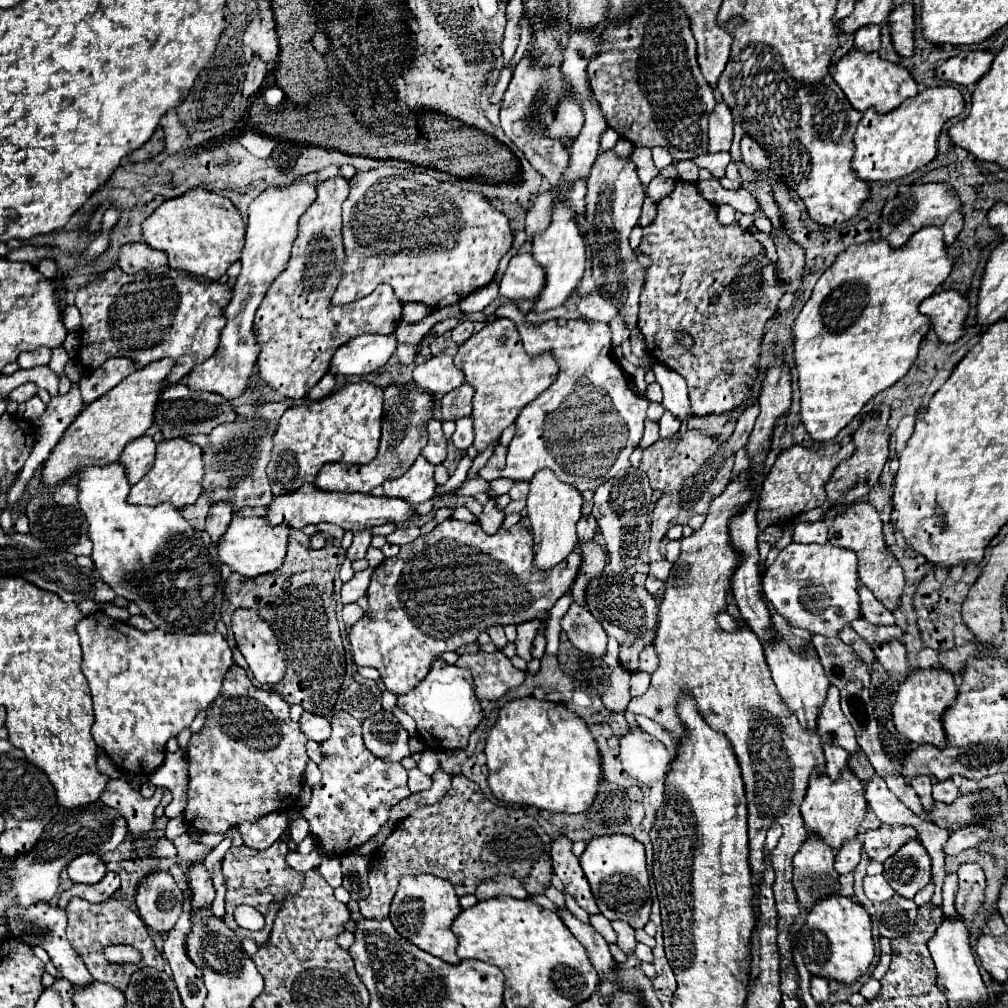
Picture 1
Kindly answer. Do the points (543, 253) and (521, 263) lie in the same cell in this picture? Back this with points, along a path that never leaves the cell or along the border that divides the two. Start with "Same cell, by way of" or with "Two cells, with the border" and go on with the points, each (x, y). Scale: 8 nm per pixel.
Two cells, with the border (531, 253), (534, 260), (546, 271), (546, 285), (541, 291), (540, 296), (534, 301)

